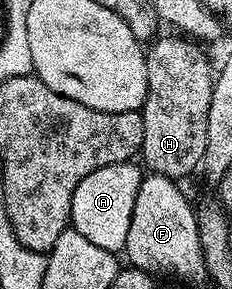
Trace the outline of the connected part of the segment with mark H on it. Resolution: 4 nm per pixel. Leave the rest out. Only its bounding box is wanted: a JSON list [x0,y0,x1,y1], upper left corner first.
[140,33,216,181]

